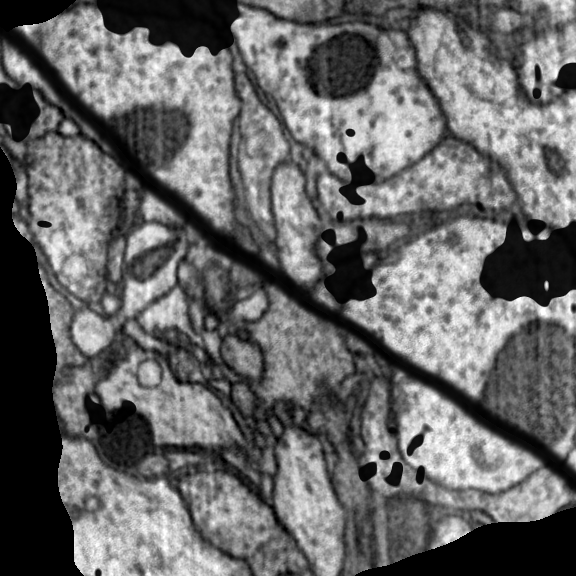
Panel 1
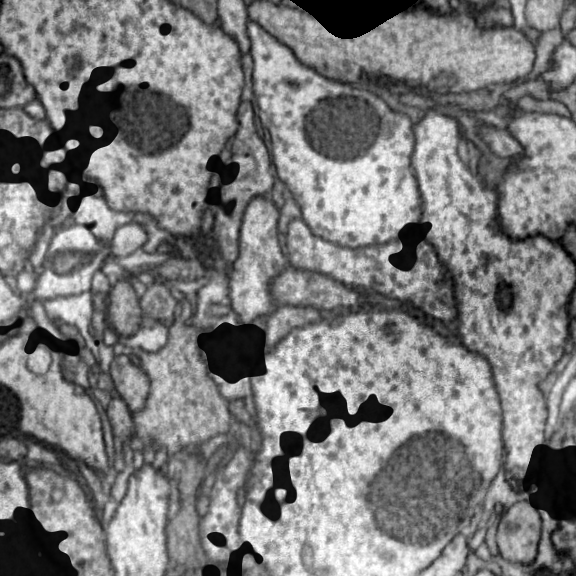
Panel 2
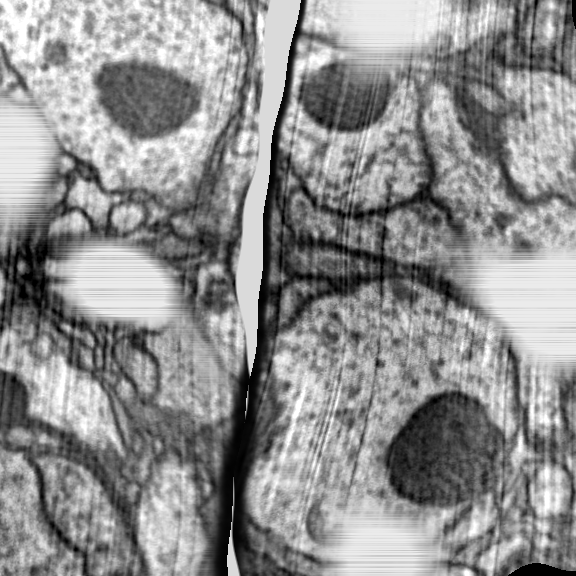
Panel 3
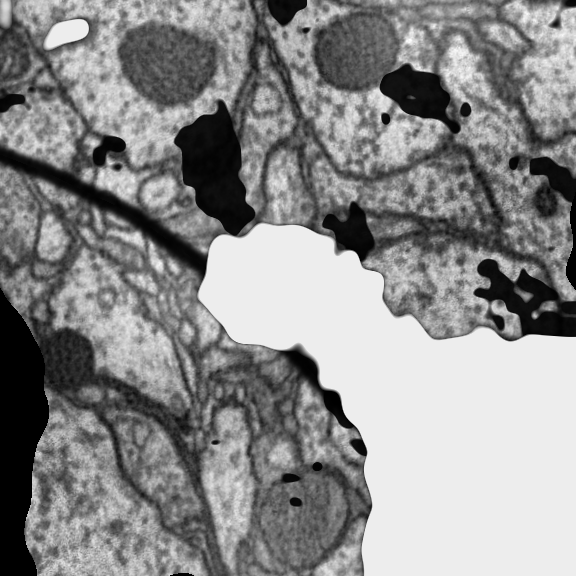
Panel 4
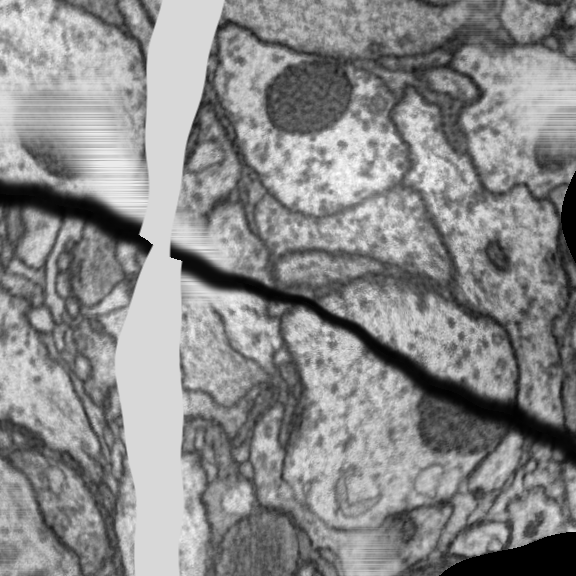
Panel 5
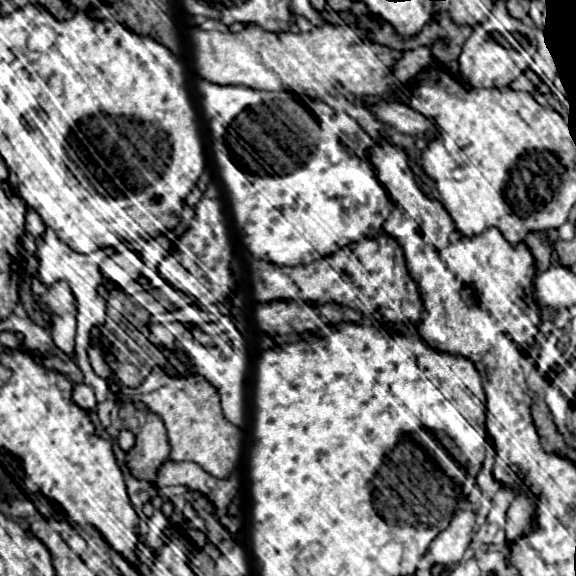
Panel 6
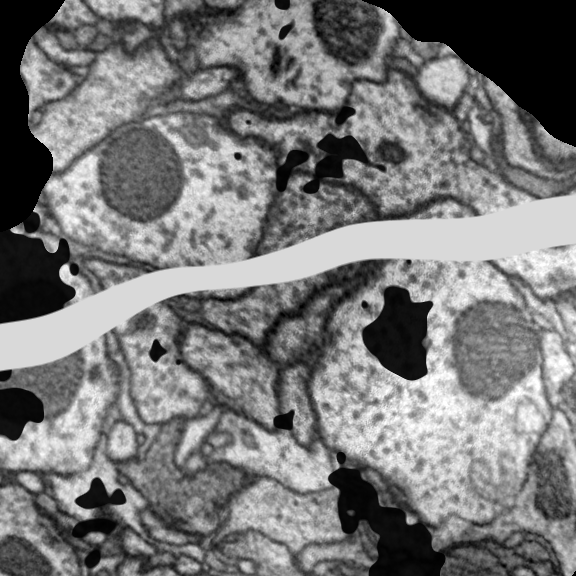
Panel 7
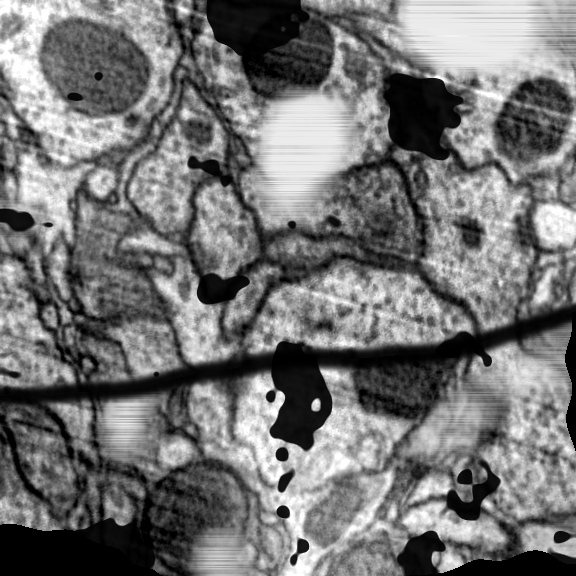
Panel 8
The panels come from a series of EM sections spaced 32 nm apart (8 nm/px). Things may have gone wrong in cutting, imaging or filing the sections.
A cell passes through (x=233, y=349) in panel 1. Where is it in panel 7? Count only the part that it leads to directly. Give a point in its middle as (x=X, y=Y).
(x=275, y=562)

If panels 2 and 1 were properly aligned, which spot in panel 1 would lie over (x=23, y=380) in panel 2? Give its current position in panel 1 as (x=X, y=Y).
(x=141, y=398)

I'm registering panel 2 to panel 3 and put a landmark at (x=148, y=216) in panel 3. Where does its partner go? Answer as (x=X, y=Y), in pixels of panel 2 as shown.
(x=151, y=236)

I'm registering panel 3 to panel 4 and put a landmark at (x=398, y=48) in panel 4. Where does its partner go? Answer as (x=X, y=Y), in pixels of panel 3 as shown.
(x=392, y=94)

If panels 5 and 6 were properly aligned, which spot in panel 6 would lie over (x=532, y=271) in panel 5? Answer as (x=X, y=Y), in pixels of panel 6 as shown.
(x=502, y=306)

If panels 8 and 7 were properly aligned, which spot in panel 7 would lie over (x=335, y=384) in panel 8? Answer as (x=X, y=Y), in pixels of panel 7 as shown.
(x=462, y=412)

